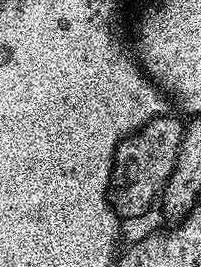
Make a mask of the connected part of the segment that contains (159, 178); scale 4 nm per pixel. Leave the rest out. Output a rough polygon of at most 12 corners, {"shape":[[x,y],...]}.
{"shape":[[149,120],[116,148],[120,218],[154,206],[174,170],[182,120]]}

